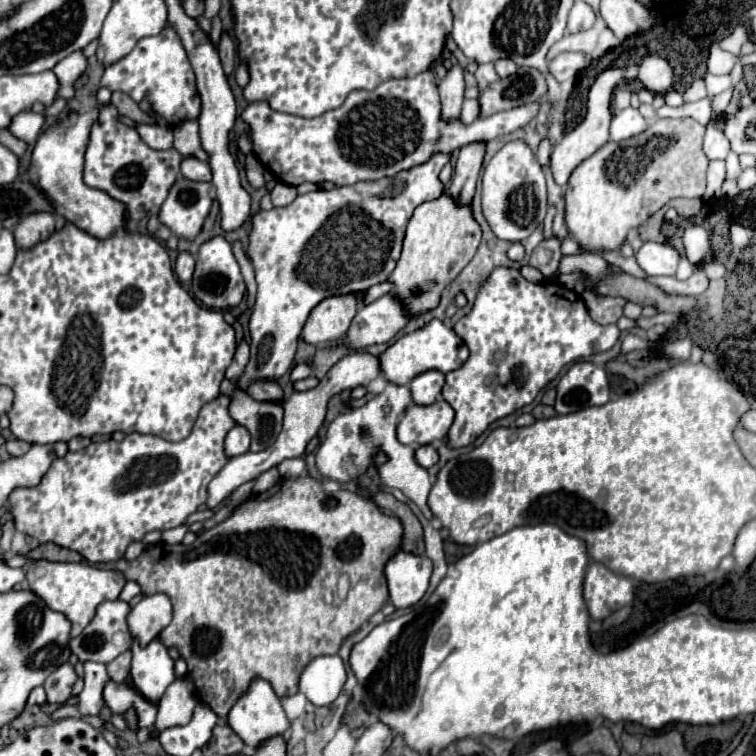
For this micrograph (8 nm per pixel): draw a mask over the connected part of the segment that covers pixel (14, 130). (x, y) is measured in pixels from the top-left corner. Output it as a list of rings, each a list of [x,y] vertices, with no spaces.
[[[34,111],[20,113],[14,117],[14,121],[10,125],[10,133],[26,143],[32,143],[38,137],[42,123],[44,123],[44,115],[40,115],[40,113],[34,113]]]

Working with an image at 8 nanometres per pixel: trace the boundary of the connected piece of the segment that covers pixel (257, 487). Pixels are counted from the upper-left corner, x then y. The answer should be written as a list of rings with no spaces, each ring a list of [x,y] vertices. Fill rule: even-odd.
[[[276,467],[268,469],[266,473],[262,473],[262,475],[256,479],[256,483],[254,483],[254,493],[264,493],[264,491],[268,491],[278,479],[280,479],[278,469],[276,469]]]

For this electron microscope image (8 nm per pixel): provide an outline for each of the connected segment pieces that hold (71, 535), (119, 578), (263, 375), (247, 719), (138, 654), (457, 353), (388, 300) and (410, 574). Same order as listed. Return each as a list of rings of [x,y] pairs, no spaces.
[[[228,397],[206,403],[200,409],[200,417],[192,433],[182,441],[164,441],[160,437],[130,433],[122,441],[100,441],[90,443],[86,449],[66,453],[60,461],[54,461],[40,485],[28,489],[16,489],[10,495],[10,507],[14,525],[18,531],[38,539],[40,543],[56,543],[66,549],[78,551],[90,563],[108,563],[124,557],[126,547],[132,541],[142,541],[148,531],[166,531],[178,527],[206,503],[206,487],[214,475],[226,465],[224,437],[236,425],[228,413]]]
[[[32,561],[26,571],[28,587],[34,595],[38,595],[52,611],[60,611],[72,625],[70,637],[78,637],[84,627],[96,615],[96,607],[102,601],[118,599],[126,577],[120,571],[98,569],[88,563],[50,563],[50,561]]]
[[[436,153],[432,161],[406,169],[394,177],[384,177],[378,181],[358,181],[354,185],[318,189],[314,193],[298,195],[286,207],[272,207],[270,211],[260,209],[250,217],[248,231],[248,259],[256,273],[258,295],[250,315],[250,361],[244,375],[236,381],[242,389],[254,379],[278,379],[282,377],[294,361],[296,343],[300,331],[310,315],[310,311],[326,297],[366,293],[372,285],[390,279],[396,261],[400,259],[402,241],[406,235],[406,225],[420,203],[434,201],[444,195],[444,185],[438,175],[440,169],[450,161],[448,155]]]
[[[252,679],[246,693],[242,693],[234,703],[234,707],[228,711],[226,721],[250,749],[256,749],[256,745],[260,745],[260,741],[266,741],[268,737],[286,733],[286,729],[290,727],[290,721],[282,709],[280,697],[274,693],[272,685],[264,679]]]
[[[136,641],[132,645],[132,683],[138,693],[158,703],[166,687],[174,683],[174,661],[168,655],[168,649],[158,641],[150,641],[146,647],[140,647]]]
[[[432,319],[426,327],[412,331],[404,337],[400,337],[394,345],[390,345],[382,355],[380,355],[380,367],[386,377],[386,381],[392,381],[396,385],[406,385],[412,381],[416,375],[436,369],[440,373],[456,371],[464,365],[468,359],[468,347],[466,343],[454,333],[454,329],[446,327],[440,319]]]
[[[384,295],[368,305],[360,305],[358,313],[344,335],[348,349],[364,349],[374,343],[388,343],[404,325],[408,315],[400,301],[392,295]]]
[[[406,551],[396,553],[386,565],[390,601],[396,609],[414,607],[428,591],[432,563],[428,557],[418,557]]]

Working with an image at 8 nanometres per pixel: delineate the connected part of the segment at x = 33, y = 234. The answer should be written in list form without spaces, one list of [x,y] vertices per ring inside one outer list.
[[[36,213],[36,217],[24,217],[14,229],[14,239],[18,249],[32,249],[36,243],[46,241],[54,233],[54,215]]]

